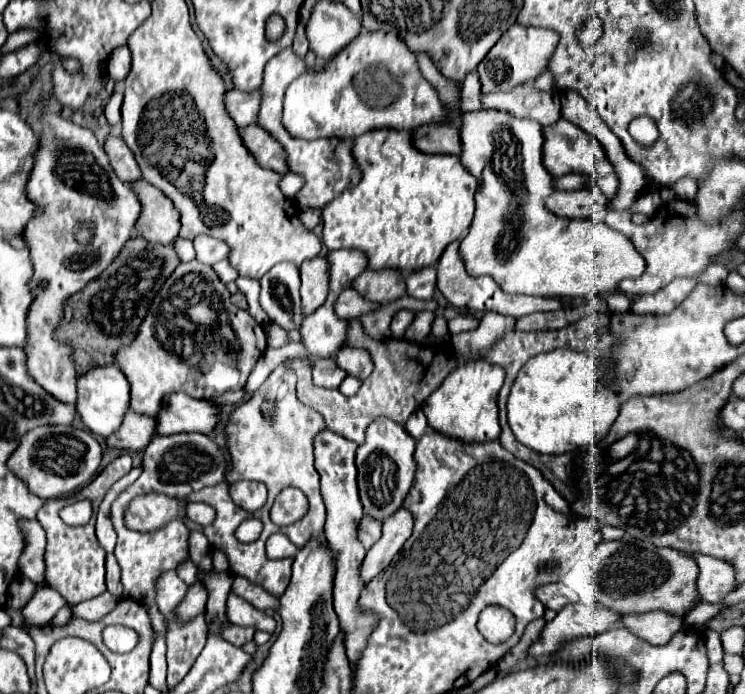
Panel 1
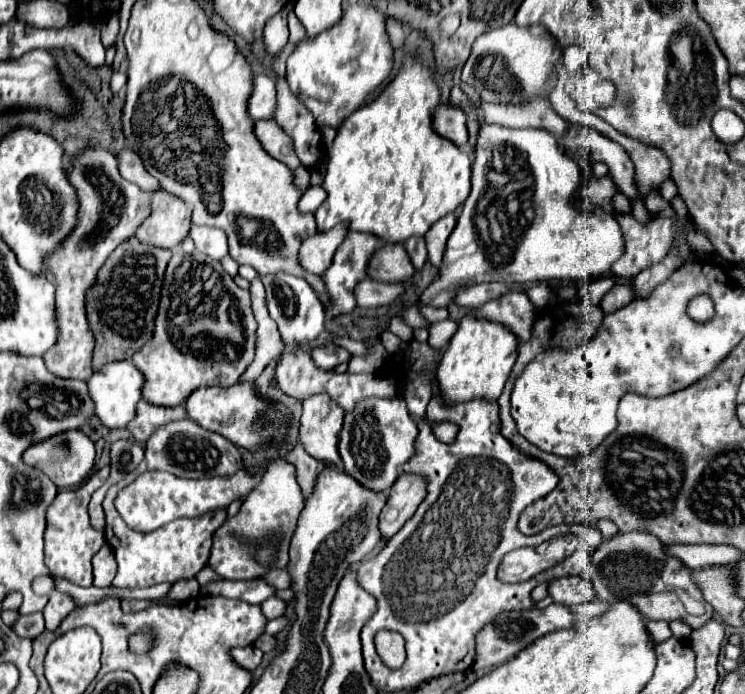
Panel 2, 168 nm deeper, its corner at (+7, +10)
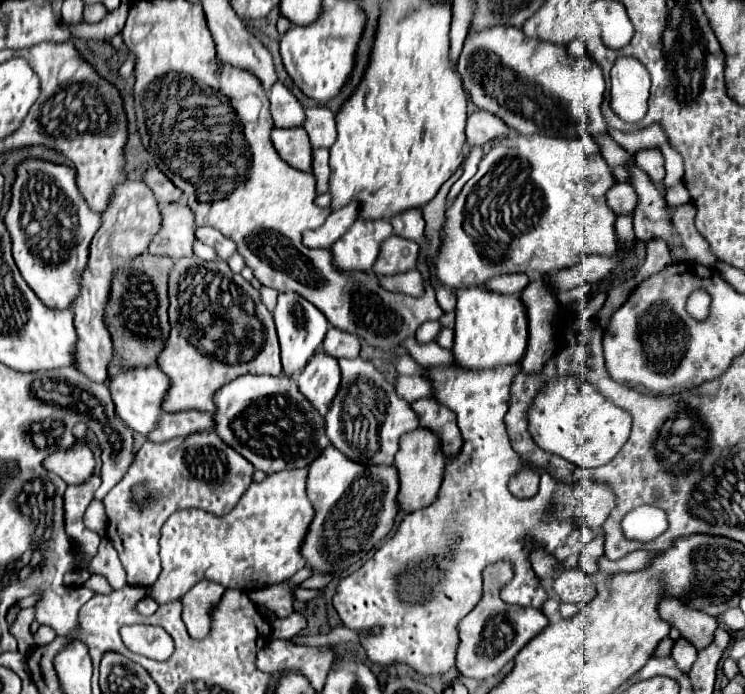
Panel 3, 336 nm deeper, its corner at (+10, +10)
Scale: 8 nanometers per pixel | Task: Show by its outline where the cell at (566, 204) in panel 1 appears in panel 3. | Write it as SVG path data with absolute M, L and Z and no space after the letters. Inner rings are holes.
M616 183L606 193L606 203L616 215L632 215L636 207L636 199L638 195L630 183Z

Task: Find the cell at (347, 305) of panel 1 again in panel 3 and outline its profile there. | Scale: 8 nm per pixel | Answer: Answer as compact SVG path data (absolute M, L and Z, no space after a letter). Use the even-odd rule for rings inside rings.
M414 269L414 271L406 271L406 273L398 273L398 275L392 275L392 277L380 277L382 287L386 291L392 291L392 293L404 293L404 295L422 295L424 291L424 285L422 285L422 277L420 273Z

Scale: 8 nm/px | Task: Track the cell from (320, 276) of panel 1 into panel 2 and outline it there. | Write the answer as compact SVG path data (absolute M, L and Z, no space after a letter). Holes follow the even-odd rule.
M345 223L335 225L327 233L317 233L313 237L307 237L301 245L301 265L313 273L313 275L323 275L327 267L331 265L331 259L337 251L337 247L343 243L345 235L349 233Z

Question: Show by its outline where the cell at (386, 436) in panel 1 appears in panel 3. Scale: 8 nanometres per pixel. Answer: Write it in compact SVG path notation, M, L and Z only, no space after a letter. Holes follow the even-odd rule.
M362 357L340 359L342 383L326 415L326 435L346 457L362 465L394 465L394 455L404 433L418 429L418 417L410 405L394 393L392 383Z

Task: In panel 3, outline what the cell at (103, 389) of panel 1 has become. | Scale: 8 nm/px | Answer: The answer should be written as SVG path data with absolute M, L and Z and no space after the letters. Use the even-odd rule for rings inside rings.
M140 367L140 369L126 369L118 375L110 375L108 377L108 387L110 387L110 395L112 401L116 405L116 415L136 433L140 435L148 435L154 427L156 421L162 413L162 397L168 391L168 377L158 369L158 367Z

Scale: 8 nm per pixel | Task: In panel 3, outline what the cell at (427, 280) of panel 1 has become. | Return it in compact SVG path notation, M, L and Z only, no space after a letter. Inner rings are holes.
M410 209L400 213L398 217L390 219L394 225L394 235L410 239L410 241L424 241L424 217L422 209Z

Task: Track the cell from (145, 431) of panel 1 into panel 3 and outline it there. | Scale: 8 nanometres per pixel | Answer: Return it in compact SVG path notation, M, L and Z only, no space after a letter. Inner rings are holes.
M182 411L182 413L162 413L158 419L158 429L148 435L148 441L162 443L174 437L186 437L196 431L212 429L214 419L212 413L202 413L202 411Z

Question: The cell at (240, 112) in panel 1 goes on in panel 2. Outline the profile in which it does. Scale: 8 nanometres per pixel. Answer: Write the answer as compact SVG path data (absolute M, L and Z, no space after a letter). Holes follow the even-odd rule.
M255 75L255 89L249 101L249 113L257 119L275 119L277 111L277 89L275 79L267 75Z

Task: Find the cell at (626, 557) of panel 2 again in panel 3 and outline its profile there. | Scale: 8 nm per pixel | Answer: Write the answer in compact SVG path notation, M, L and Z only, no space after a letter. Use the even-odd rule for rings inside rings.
M670 595L662 597L662 601L658 603L658 613L662 619L674 625L684 639L696 645L696 649L704 649L712 641L712 633L718 627L718 621L712 615L698 611L678 597Z

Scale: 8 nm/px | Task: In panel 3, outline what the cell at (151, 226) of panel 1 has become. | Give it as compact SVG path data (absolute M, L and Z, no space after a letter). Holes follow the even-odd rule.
M182 201L162 207L162 229L148 245L148 253L172 259L190 257L194 243L194 215Z

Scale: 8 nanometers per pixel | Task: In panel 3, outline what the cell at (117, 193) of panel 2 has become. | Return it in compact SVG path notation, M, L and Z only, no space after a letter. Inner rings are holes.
M126 179L124 185L118 185L118 189L114 189L114 197L110 197L110 205L106 213L102 213L100 217L102 225L98 227L98 231L90 241L90 257L86 269L80 275L78 297L74 299L74 305L70 309L74 313L74 327L78 331L78 341L74 345L74 367L92 381L104 383L108 377L106 365L112 357L112 341L110 333L104 327L102 315L104 315L104 303L110 293L112 271L146 251L150 239L160 229L160 209L154 199L154 193L142 181Z

